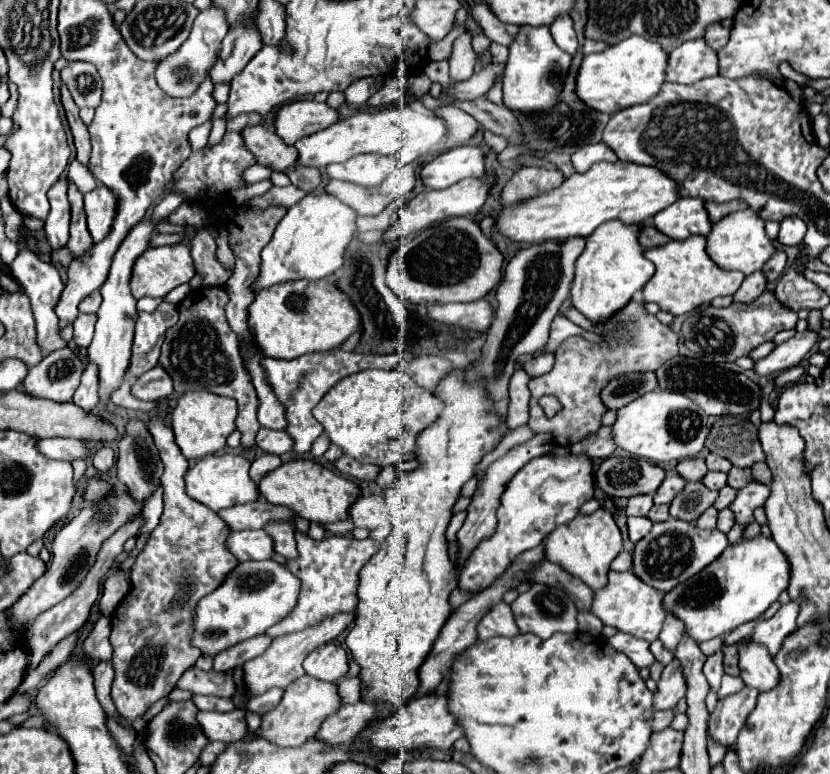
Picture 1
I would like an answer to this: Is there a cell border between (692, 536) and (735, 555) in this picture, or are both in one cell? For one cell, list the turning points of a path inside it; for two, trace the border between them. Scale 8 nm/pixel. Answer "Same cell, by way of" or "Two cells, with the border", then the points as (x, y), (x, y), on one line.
Two cells, with the border (673, 588), (687, 582), (688, 578), (699, 574), (708, 564), (715, 562), (716, 558), (719, 558), (720, 554), (723, 554), (729, 545)

